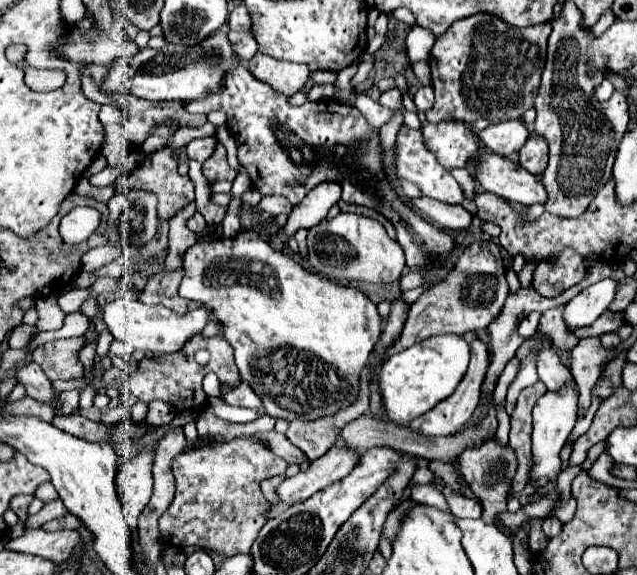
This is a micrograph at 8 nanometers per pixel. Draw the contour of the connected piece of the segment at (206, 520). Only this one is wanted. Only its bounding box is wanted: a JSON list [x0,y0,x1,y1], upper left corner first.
[159,436,289,558]

